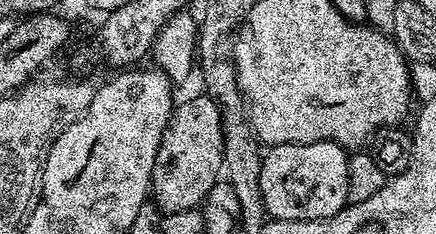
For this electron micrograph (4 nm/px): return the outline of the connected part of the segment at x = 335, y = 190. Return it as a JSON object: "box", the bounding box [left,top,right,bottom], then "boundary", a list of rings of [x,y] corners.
{"box":[261,140,349,218],"boundary":[[[332,140],[308,144],[273,144],[266,149],[261,166],[261,198],[268,217],[329,218],[349,202],[348,149]]]}

